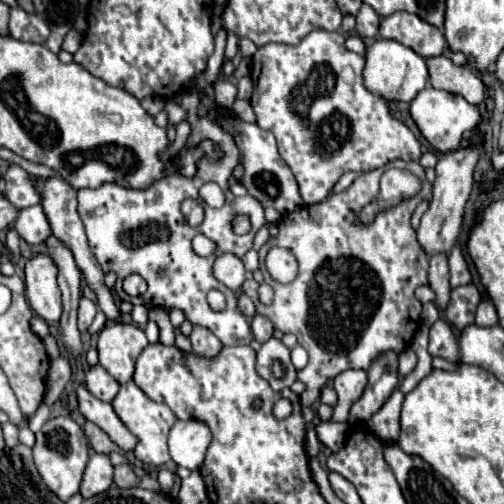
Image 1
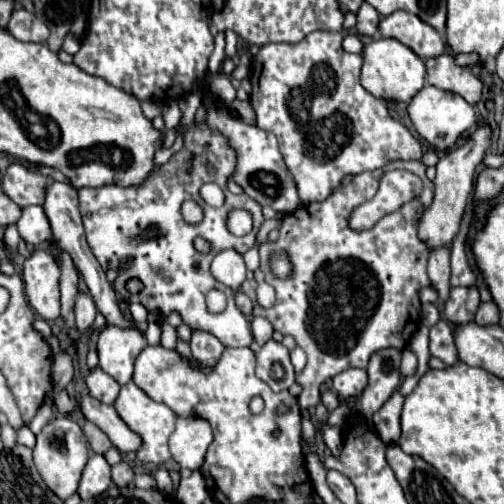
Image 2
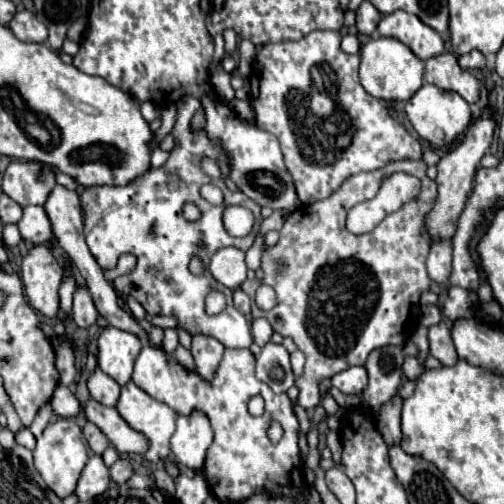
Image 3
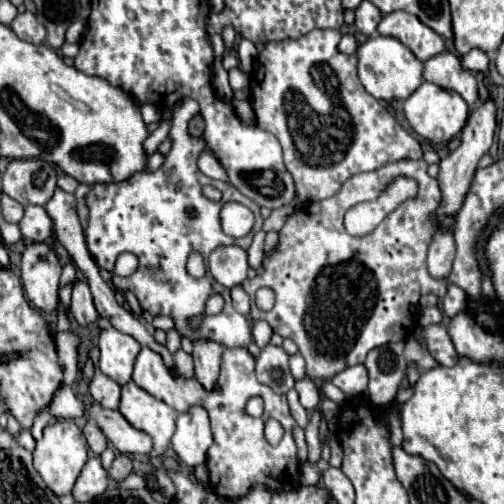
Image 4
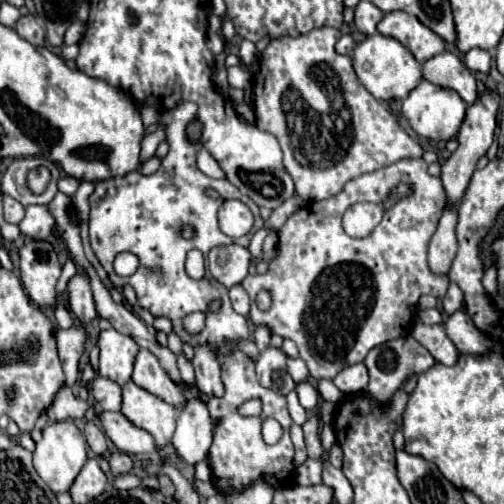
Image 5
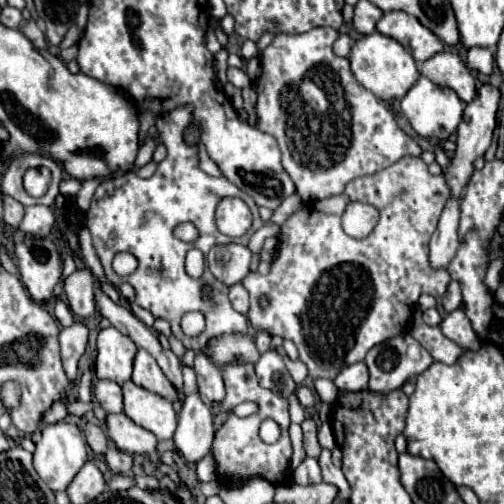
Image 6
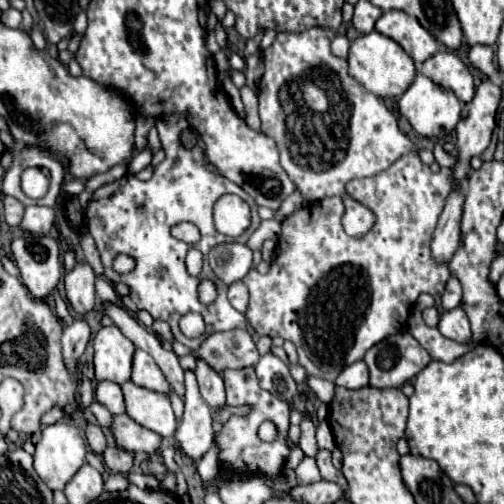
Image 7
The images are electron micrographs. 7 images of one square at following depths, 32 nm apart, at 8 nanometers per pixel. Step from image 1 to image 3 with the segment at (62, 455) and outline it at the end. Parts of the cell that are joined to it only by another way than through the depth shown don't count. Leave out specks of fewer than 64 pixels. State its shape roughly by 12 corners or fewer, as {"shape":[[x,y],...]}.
{"shape":[[72,418],[48,424],[34,466],[58,498],[74,492],[86,460]]}

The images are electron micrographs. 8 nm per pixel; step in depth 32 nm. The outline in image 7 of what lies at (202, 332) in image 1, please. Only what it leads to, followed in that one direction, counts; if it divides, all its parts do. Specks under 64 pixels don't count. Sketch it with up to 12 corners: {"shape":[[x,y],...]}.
{"shape":[[198,360],[202,398],[214,412],[226,406],[222,376]]}

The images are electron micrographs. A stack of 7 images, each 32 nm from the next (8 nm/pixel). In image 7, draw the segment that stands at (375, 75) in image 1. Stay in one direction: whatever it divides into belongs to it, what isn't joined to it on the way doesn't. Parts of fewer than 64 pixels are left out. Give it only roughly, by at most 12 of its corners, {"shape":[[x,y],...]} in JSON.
{"shape":[[374,30],[350,44],[348,74],[380,98],[406,92],[412,58]]}

